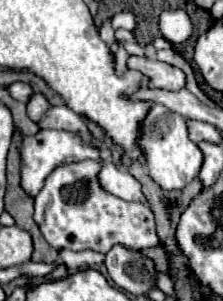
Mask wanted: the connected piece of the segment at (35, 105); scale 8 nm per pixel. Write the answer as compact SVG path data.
M32 94L32 100L26 104L26 108L28 108L28 116L32 116L32 120L40 122L44 112L50 108L50 102L42 94Z

